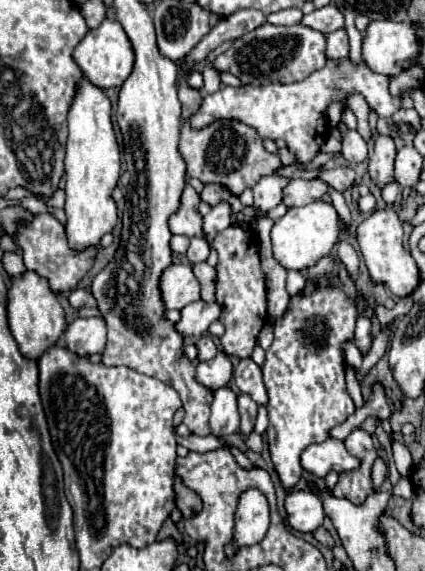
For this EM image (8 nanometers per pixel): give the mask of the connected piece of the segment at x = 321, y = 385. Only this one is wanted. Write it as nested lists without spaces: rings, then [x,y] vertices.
[[[307,282],[299,294],[291,296],[287,312],[275,320],[275,340],[267,348],[263,380],[269,394],[267,442],[283,488],[293,488],[301,478],[301,452],[309,444],[325,442],[331,428],[355,412],[345,386],[343,352],[343,344],[353,340],[355,318],[355,300],[341,288]]]

